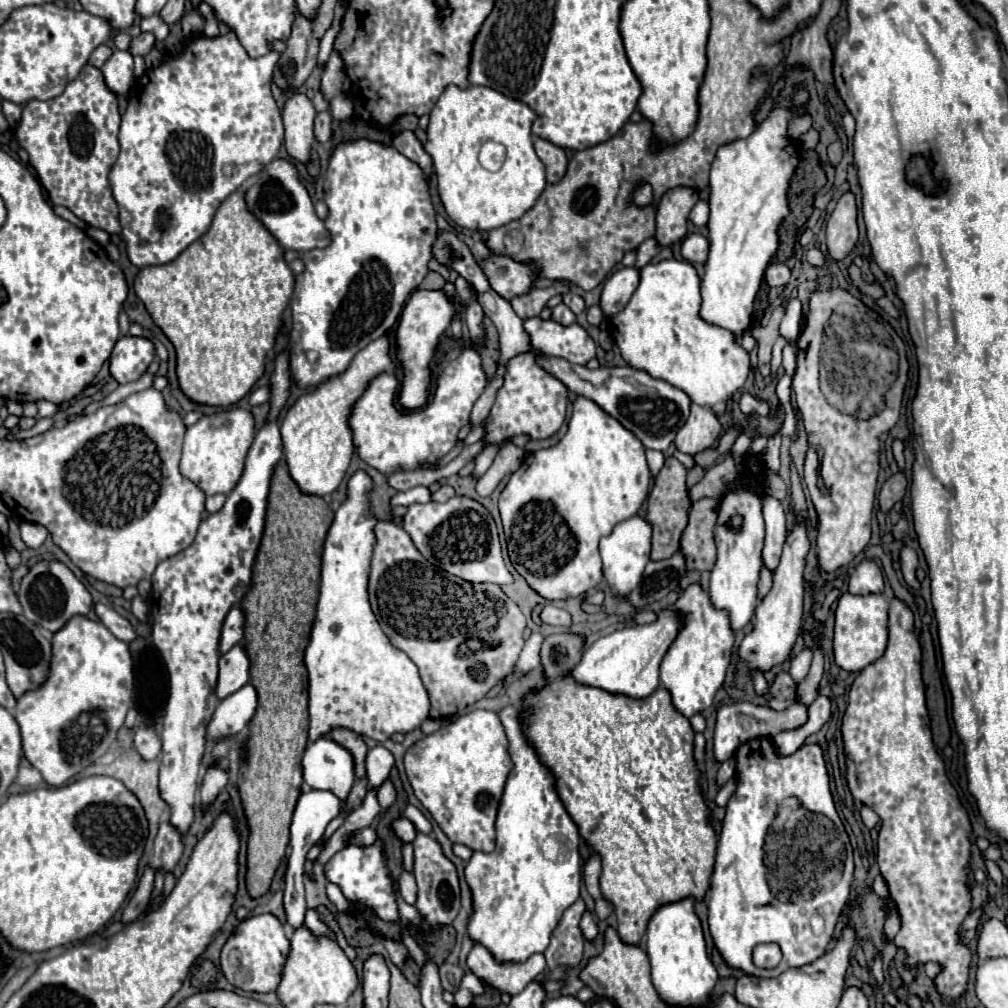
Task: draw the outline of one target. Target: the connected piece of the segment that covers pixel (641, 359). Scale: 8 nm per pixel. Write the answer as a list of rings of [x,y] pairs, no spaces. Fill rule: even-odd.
[[[663,259],[659,263],[647,263],[639,271],[639,277],[643,279],[631,301],[611,319],[611,337],[621,357],[631,367],[647,371],[653,379],[663,379],[685,391],[693,403],[709,407],[715,417],[725,415],[727,401],[747,381],[751,361],[731,331],[701,319],[697,269],[689,261]]]

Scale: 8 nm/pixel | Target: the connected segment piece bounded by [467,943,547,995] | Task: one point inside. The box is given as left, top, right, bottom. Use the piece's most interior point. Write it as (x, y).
(512, 977)

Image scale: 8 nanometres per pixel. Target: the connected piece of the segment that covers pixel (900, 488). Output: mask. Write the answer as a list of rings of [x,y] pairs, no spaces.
[[[897,471],[895,475],[891,475],[883,487],[881,487],[881,493],[879,493],[879,505],[883,511],[889,511],[895,501],[901,501],[903,495],[905,495],[905,489],[907,489],[907,479],[901,471]]]

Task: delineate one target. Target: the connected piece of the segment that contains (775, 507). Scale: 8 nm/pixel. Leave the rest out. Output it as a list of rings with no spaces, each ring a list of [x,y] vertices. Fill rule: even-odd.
[[[763,495],[761,503],[763,503],[763,521],[765,521],[763,561],[771,571],[775,571],[775,567],[779,565],[785,537],[787,537],[787,517],[779,499],[771,495]]]

